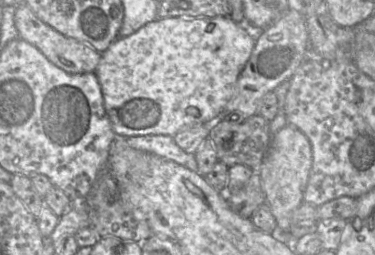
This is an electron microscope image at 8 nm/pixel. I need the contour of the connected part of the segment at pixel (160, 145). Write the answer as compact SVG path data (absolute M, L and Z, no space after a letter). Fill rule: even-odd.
M148 134L135 136L117 136L133 148L148 151L161 157L175 161L193 172L198 172L198 165L194 154L181 149L174 141L174 137L163 134Z

